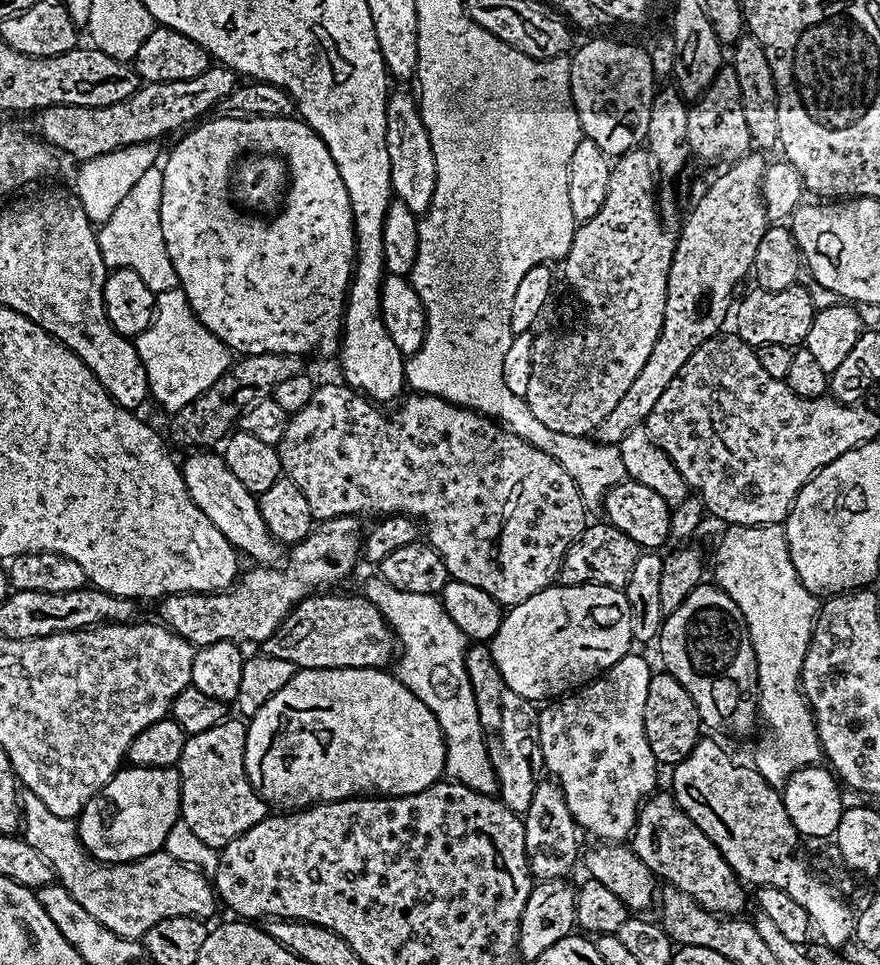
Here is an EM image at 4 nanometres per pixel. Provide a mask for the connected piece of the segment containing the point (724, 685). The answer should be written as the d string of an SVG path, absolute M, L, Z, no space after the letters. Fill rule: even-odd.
M701 583L660 625L663 667L694 698L701 725L716 732L744 736L758 724L756 655L742 610L719 586Z

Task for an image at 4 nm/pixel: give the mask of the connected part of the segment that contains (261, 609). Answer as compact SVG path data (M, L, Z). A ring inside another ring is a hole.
M336 516L333 520L323 521L308 533L305 540L291 545L283 566L252 566L230 590L178 592L175 596L165 596L159 601L159 619L165 628L176 632L193 646L227 640L263 642L278 630L280 623L304 597L327 589L324 588L327 584L336 584L343 576L351 574L356 556L358 560L362 552L360 522L355 516Z

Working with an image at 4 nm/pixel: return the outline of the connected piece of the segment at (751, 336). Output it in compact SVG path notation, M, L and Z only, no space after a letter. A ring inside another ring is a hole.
M793 286L786 290L762 290L758 287L753 287L752 292L748 292L744 297L739 297L738 303L734 308L734 320L736 316L735 335L742 341L746 342L751 348L758 346L766 346L773 344L774 346L786 346L792 348L793 346L800 346L805 343L810 334L810 326L812 320L818 314L817 305L812 305L812 296L806 289L801 286Z

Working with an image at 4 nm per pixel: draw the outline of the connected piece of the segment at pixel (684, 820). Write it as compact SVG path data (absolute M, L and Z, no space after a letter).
M657 791L641 805L630 837L630 848L652 873L657 877L665 876L673 889L693 896L707 912L721 916L740 916L743 913L745 885L724 861L723 852L676 805L676 797L671 791Z

